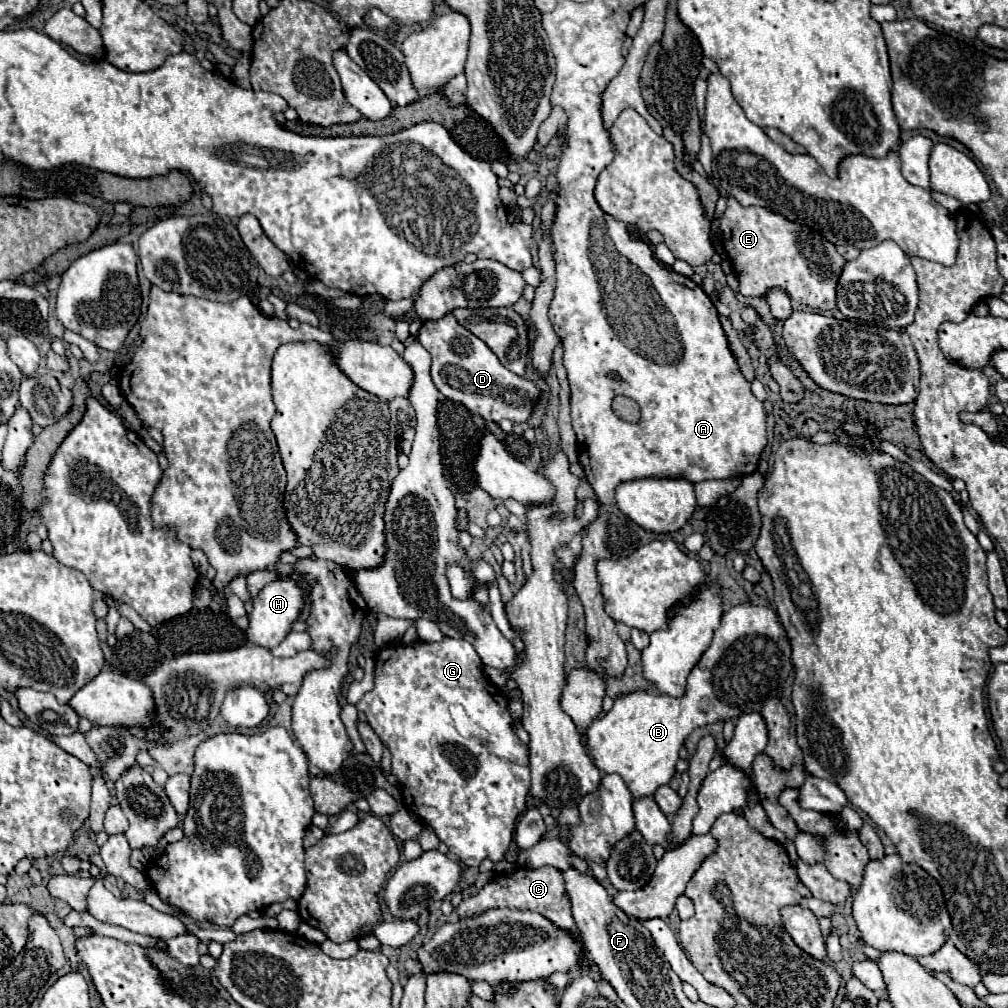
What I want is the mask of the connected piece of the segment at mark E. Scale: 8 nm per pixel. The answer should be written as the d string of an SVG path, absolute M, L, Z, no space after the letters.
M733 196L727 200L727 210L719 220L719 228L723 234L723 244L725 250L731 258L731 266L735 276L739 278L739 290L743 296L765 296L767 290L771 288L781 288L783 292L789 294L791 300L807 306L807 308L819 308L819 310L835 310L835 290L837 290L837 280L841 276L843 266L847 260L837 254L835 246L825 240L819 232L811 228L803 228L797 222L787 220L781 214L775 214L769 208L761 206L741 206Z

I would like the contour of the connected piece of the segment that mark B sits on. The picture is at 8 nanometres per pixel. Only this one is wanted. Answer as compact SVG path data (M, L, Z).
M741 602L733 606L729 612L723 614L719 628L715 630L711 646L705 650L703 658L691 670L687 680L687 690L681 698L671 698L667 694L625 694L617 698L613 708L601 718L595 720L585 736L583 746L587 754L595 762L595 766L605 774L619 774L627 788L631 790L633 798L651 796L659 786L667 784L675 774L675 764L679 760L679 748L683 746L685 738L699 726L735 720L741 714L759 712L763 704L771 698L781 696L783 684L791 672L791 644L789 638L779 622L779 616L773 608L755 606L751 602Z

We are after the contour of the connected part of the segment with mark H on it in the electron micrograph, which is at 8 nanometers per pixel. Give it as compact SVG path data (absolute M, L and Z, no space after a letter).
M291 576L275 578L267 586L263 586L253 600L253 614L249 616L249 628L247 628L249 642L269 650L275 648L291 632L291 626L297 622L303 610L303 598L305 598L305 590Z

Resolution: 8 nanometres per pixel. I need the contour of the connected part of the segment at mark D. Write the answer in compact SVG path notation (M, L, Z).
M453 314L423 322L419 342L433 358L431 378L443 396L463 404L473 414L479 414L483 420L491 420L495 424L499 424L503 418L511 420L513 424L525 424L531 418L541 396L539 386L507 370L483 340L457 324Z

